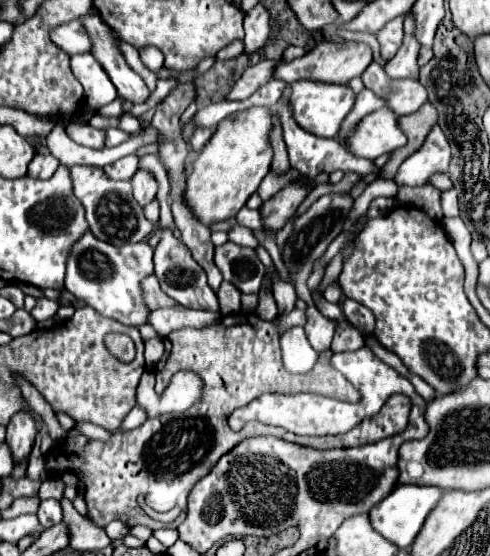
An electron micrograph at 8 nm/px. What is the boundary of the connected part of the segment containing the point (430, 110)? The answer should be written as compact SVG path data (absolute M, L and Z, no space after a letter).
M423 104L415 114L407 114L399 118L399 128L403 128L403 134L407 136L407 144L399 150L395 150L387 164L385 164L385 178L393 178L399 170L401 162L409 158L413 152L417 152L427 138L427 132L437 124L437 110L433 104Z

